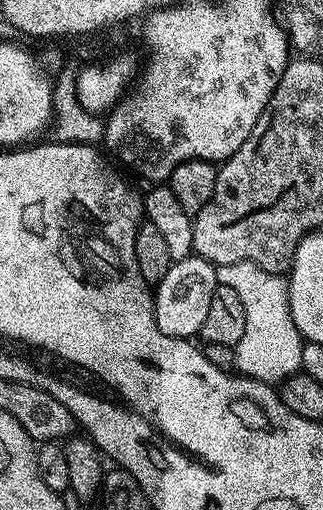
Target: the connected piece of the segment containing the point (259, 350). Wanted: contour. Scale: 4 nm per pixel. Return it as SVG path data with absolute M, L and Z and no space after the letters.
M254 262L218 266L216 272L218 283L231 288L231 292L239 296L239 304L243 304L243 336L233 351L236 373L270 384L280 384L298 373L301 370L303 339L291 320L286 279Z

